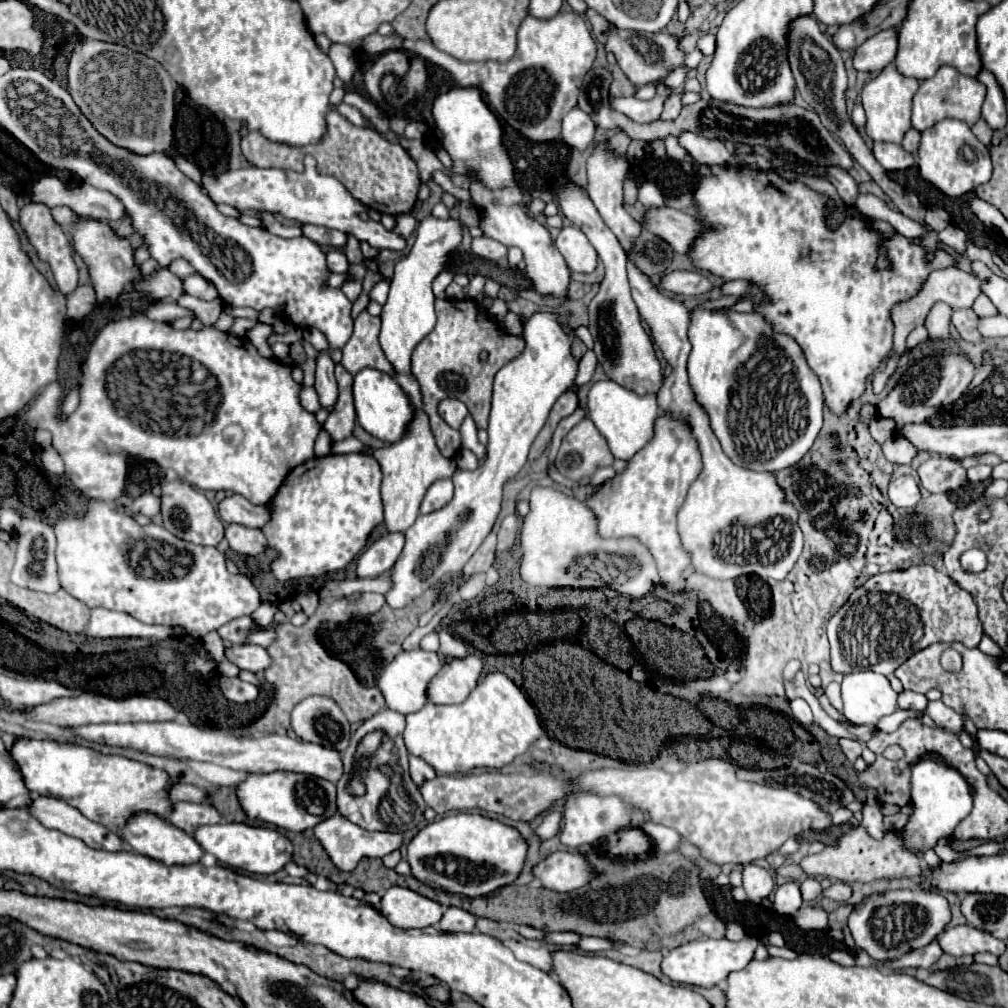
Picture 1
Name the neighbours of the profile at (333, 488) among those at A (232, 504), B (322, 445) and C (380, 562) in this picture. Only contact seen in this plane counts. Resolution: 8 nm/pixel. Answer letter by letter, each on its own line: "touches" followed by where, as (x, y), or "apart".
A: touches (270, 514)
B: touches (322, 456)
C: touches (359, 554)

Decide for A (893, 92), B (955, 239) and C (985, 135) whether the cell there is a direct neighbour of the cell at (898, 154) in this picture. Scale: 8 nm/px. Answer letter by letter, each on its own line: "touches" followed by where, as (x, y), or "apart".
A: touches (887, 141)
B: apart
C: apart

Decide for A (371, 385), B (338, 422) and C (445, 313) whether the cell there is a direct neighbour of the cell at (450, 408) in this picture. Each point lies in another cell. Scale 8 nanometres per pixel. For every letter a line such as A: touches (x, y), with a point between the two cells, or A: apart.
A: apart
B: apart
C: touches (442, 417)

